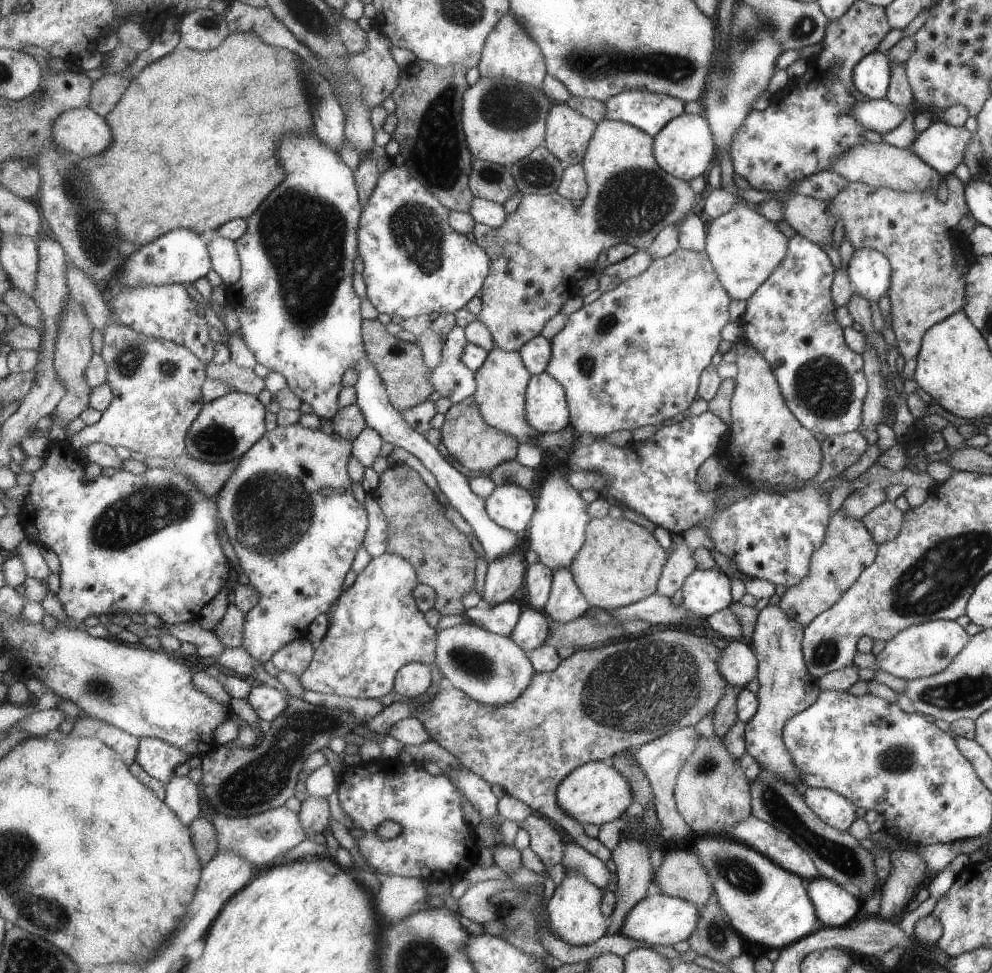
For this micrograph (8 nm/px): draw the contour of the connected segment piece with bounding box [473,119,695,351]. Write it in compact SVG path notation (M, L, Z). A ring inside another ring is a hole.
M603 119L596 123L596 130L588 140L580 162L588 185L583 200L574 203L556 192L549 195L523 194L518 207L507 215L500 227L476 223L473 230L475 240L491 259L488 278L482 288L483 310L478 319L491 329L497 347L520 351L525 343L539 335L544 324L563 307L563 300L567 300L557 296L571 290L579 278L593 273L601 250L617 243L645 250L662 228L677 223L690 212L695 193L687 181L671 176L657 164L652 146L652 136L641 129L621 121Z

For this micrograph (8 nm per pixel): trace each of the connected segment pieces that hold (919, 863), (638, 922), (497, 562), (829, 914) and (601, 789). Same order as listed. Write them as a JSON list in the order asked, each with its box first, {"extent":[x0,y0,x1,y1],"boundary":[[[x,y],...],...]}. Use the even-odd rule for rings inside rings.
[{"extent":[877,849,929,922],"boundary":[[[895,849],[890,854],[890,873],[883,880],[877,915],[897,922],[907,903],[914,898],[915,887],[929,872],[924,858],[911,849]]]},{"extent":[618,892,699,947],"boundary":[[[659,892],[647,893],[627,912],[618,930],[618,935],[629,938],[629,940],[645,942],[649,946],[672,947],[675,943],[687,939],[695,930],[699,909],[691,902],[677,897],[662,895]]]},{"extent":[484,534,531,605],"boundary":[[[523,534],[521,547],[489,562],[484,584],[484,605],[504,603],[526,582],[528,564],[525,553],[531,549],[527,534]]]},{"extent":[806,877,857,927],"boundary":[[[815,877],[806,882],[809,900],[812,901],[818,921],[825,927],[845,926],[855,918],[857,902],[837,883],[825,882],[823,877]]]},{"extent":[556,761,631,827],"boundary":[[[589,761],[572,772],[556,788],[556,800],[566,815],[584,824],[596,824],[598,827],[604,822],[617,822],[623,810],[631,804],[629,780],[607,761]]]}]

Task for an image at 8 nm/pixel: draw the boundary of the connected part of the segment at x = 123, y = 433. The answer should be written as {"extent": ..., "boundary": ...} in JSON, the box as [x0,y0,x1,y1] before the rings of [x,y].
{"extent":[66,323,208,459],"boundary":[[[116,323],[104,330],[102,355],[108,364],[108,383],[114,392],[113,404],[102,413],[99,421],[67,437],[66,442],[78,452],[81,447],[96,442],[114,447],[124,446],[129,451],[141,452],[144,456],[161,456],[166,459],[176,459],[187,452],[189,429],[206,403],[203,384],[208,379],[207,364],[187,347],[167,339],[150,337],[127,325]]]}

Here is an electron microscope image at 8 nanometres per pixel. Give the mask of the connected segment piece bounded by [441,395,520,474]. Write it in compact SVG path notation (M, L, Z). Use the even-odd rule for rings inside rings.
M475 395L454 404L445 415L446 421L441 428L444 446L456 460L456 464L464 466L471 474L489 474L498 464L516 459L520 449L517 437L490 425L480 411Z

